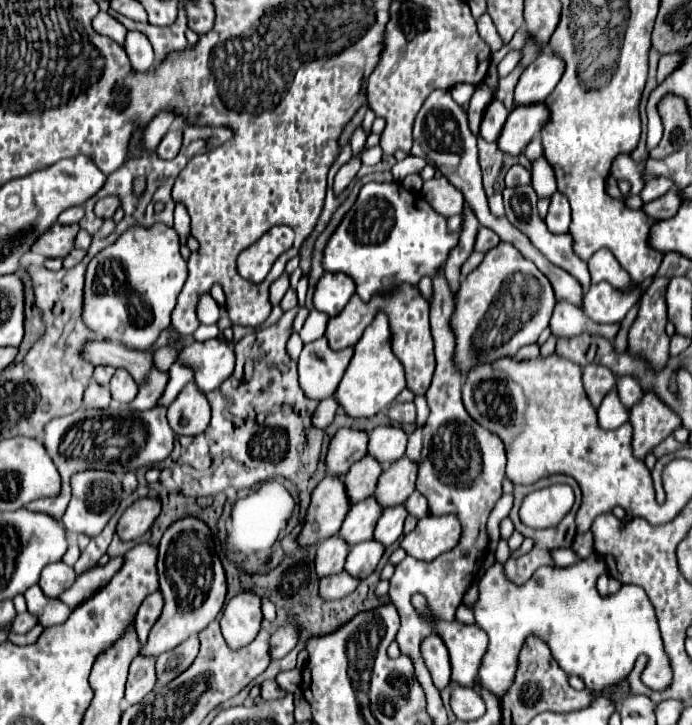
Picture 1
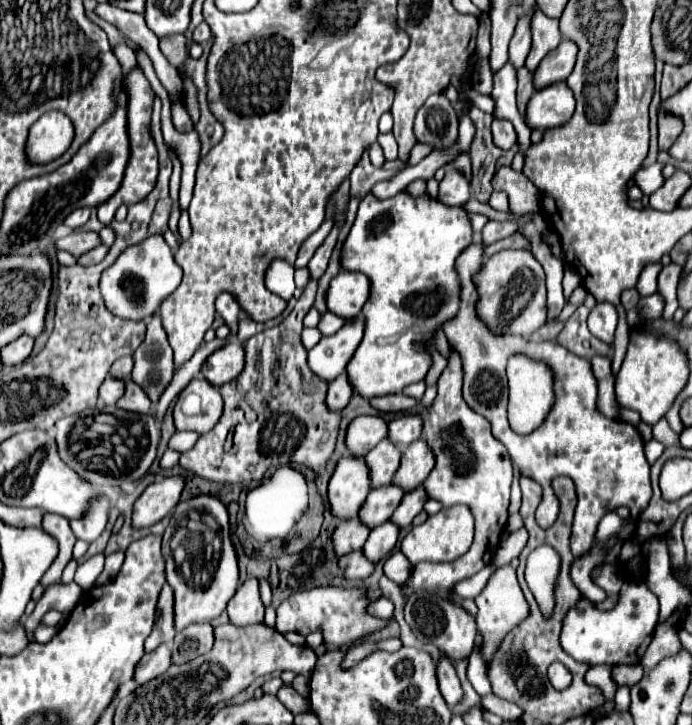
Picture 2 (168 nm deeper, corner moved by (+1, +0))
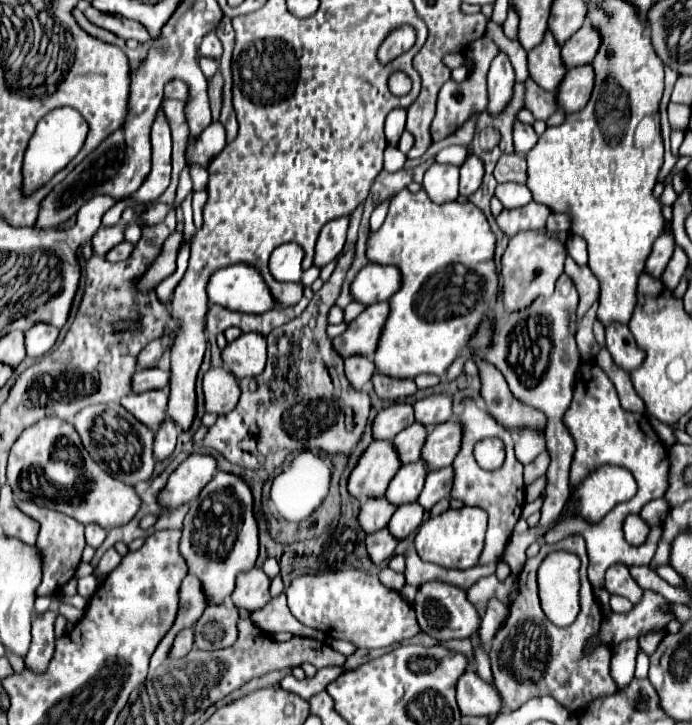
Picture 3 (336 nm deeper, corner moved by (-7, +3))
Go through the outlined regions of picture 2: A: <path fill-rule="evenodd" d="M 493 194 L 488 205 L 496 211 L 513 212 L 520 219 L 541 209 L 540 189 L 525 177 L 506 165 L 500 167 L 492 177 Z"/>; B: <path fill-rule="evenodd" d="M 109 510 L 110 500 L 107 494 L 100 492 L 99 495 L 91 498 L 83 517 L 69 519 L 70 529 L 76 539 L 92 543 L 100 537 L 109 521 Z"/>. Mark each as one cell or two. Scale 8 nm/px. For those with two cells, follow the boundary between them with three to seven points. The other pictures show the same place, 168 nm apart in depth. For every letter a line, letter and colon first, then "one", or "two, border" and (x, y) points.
A: two, border (493, 191), (500, 190), (506, 195), (509, 210)
B: one

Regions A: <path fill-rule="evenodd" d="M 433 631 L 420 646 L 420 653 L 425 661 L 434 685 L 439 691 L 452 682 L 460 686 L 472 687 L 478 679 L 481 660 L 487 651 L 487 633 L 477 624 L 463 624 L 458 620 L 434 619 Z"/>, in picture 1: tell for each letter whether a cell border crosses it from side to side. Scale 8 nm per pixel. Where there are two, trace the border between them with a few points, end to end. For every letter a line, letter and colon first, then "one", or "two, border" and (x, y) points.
A: two, border (434, 633), (444, 643), (448, 653), (451, 669), (450, 679), (452, 681)

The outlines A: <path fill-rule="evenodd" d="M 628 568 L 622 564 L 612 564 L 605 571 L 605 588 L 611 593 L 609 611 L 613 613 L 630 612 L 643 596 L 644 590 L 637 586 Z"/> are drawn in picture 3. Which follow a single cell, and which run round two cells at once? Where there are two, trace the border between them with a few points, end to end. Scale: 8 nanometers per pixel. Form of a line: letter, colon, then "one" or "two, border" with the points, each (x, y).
A: two, border (611, 594), (620, 594), (633, 604)

